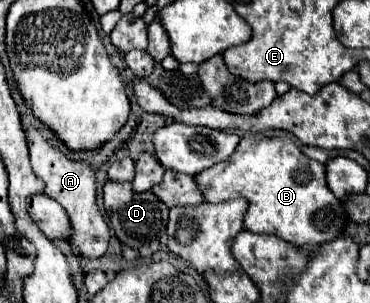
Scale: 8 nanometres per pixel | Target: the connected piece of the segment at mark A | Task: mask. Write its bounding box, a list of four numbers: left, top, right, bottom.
[27,127,109,257]

